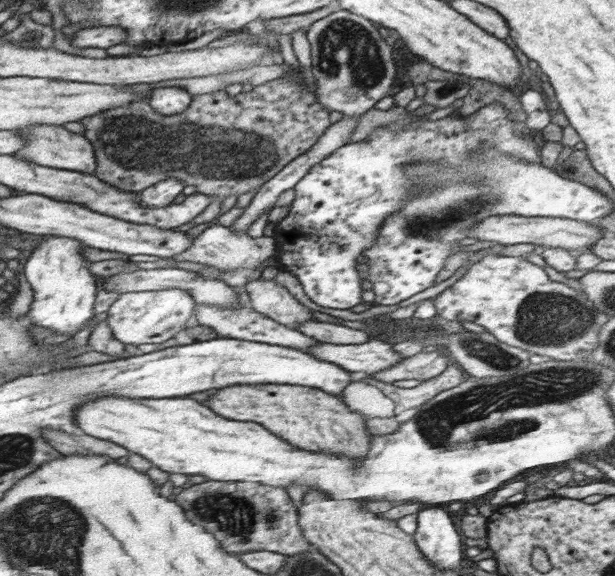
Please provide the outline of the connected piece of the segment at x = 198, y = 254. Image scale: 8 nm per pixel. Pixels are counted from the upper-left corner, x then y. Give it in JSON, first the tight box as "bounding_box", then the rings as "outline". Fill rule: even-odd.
{"bounding_box":[166,224,278,272],"outline":[[[213,224],[194,239],[190,249],[179,255],[166,258],[175,262],[194,262],[205,266],[220,268],[220,271],[230,272],[240,268],[262,267],[264,261],[278,255],[278,243],[273,237],[261,236],[252,238],[247,233],[236,233],[229,227]]]}

